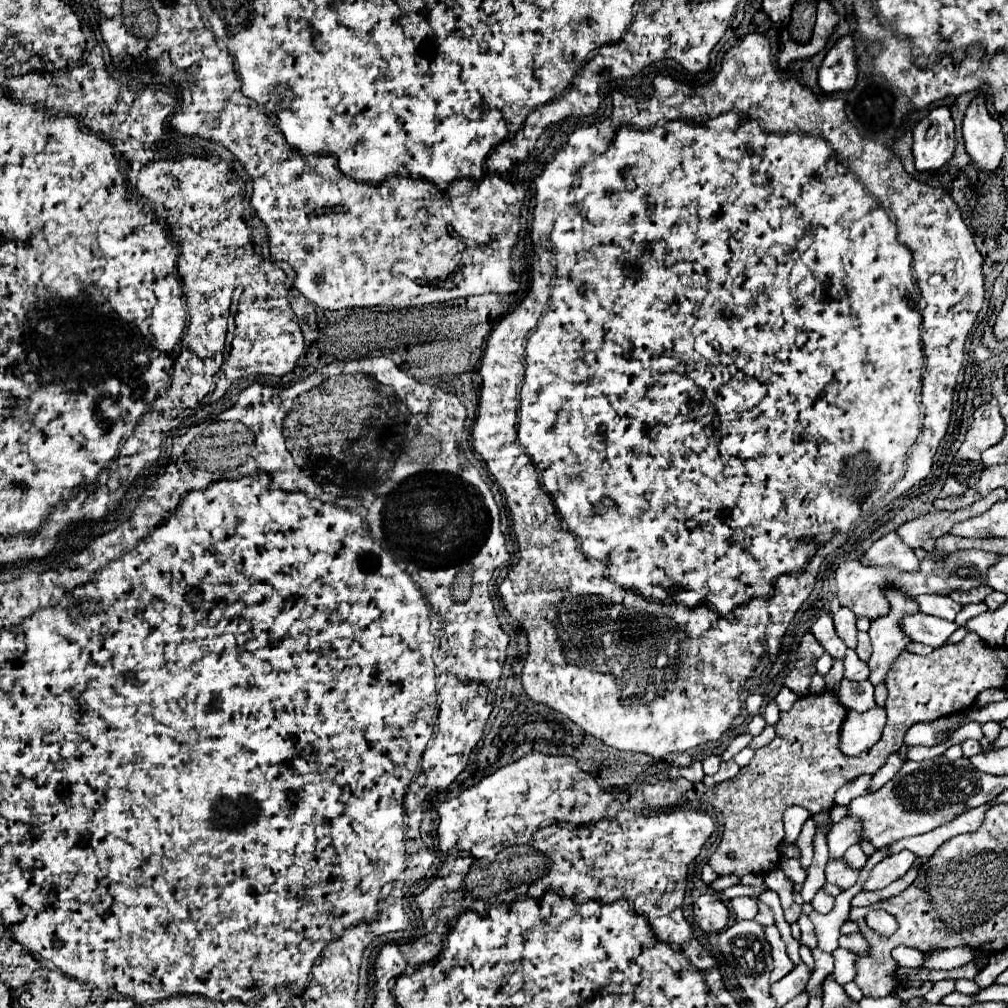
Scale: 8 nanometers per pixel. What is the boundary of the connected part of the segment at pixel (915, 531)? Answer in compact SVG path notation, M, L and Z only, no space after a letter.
M1001 487L1001 489L995 489L991 491L989 495L985 495L983 499L975 501L973 505L965 507L965 509L957 509L957 511L933 511L929 515L921 515L913 521L907 521L903 523L897 533L899 537L909 545L909 547L921 547L921 543L925 539L937 539L945 533L951 531L951 527L959 521L965 521L969 517L975 517L975 515L981 515L983 511L987 511L993 503L997 501L1003 501L1007 497L1007 491Z

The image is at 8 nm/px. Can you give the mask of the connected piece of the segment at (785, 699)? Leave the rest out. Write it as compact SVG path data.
M783 687L783 689L777 693L777 697L775 697L775 703L777 703L779 711L789 711L795 701L797 701L797 695L795 695L793 691L789 691L787 687Z

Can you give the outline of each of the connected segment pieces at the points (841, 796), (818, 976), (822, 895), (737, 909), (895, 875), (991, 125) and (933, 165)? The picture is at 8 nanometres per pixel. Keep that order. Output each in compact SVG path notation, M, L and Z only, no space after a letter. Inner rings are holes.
M859 775L855 779L851 779L849 783L845 783L837 793L835 793L835 803L837 805L849 805L855 797L871 793L869 791L871 785L871 777L869 775Z
M815 948L811 950L812 956L815 960L815 971L807 983L807 993L809 995L821 995L819 987L823 983L823 979L833 971L833 955L825 953Z
M819 891L819 893L813 897L811 905L813 905L813 909L815 909L817 913L829 913L829 911L835 907L835 899L833 899L831 895L827 895L825 891Z
M737 897L737 899L731 899L729 901L729 907L735 915L737 921L743 921L743 919L753 919L757 915L757 903L755 899L751 897Z
M901 851L897 855L889 855L885 857L881 863L877 863L865 883L865 891L875 891L875 889L883 889L889 883L893 883L895 879L899 879L901 875L905 875L909 871L909 867L915 863L917 855L913 855L911 851Z
M975 97L963 117L963 139L967 155L977 171L993 173L999 169L1005 139L999 121L995 121L985 109L985 97Z
M935 107L913 131L917 171L941 169L955 153L955 127L947 107Z

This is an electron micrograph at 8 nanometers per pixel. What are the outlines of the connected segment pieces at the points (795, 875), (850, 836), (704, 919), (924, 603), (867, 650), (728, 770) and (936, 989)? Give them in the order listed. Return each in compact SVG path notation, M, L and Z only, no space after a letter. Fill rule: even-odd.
M781 859L779 867L781 867L781 869L785 871L785 875L787 875L791 881L795 881L797 885L803 883L803 879L807 877L805 869L801 869L801 865L799 865L797 859Z
M845 817L832 827L832 832L827 836L829 858L843 857L845 851L855 844L861 832L861 822L858 819Z
M701 895L695 905L693 905L693 915L695 921L699 925L699 929L713 933L713 931L723 931L727 927L727 919L729 919L729 909L725 905L725 901L719 895Z
M919 595L915 597L919 611L927 613L927 615L935 615L947 621L953 621L955 615L961 611L961 605L955 603L949 597L941 597L941 595Z
M859 633L857 637L859 637L859 643L857 643L857 649L855 649L855 651L857 651L859 659L867 661L869 655L871 655L871 641L869 641L869 635L867 635L867 633Z
M723 761L721 767L719 767L719 771L717 771L715 775L705 775L703 783L705 783L705 785L717 785L717 783L721 783L721 781L733 779L737 773L739 773L739 765L737 765L735 761Z
M955 980L935 982L932 989L924 996L930 1003L940 1003L942 998L955 991Z

